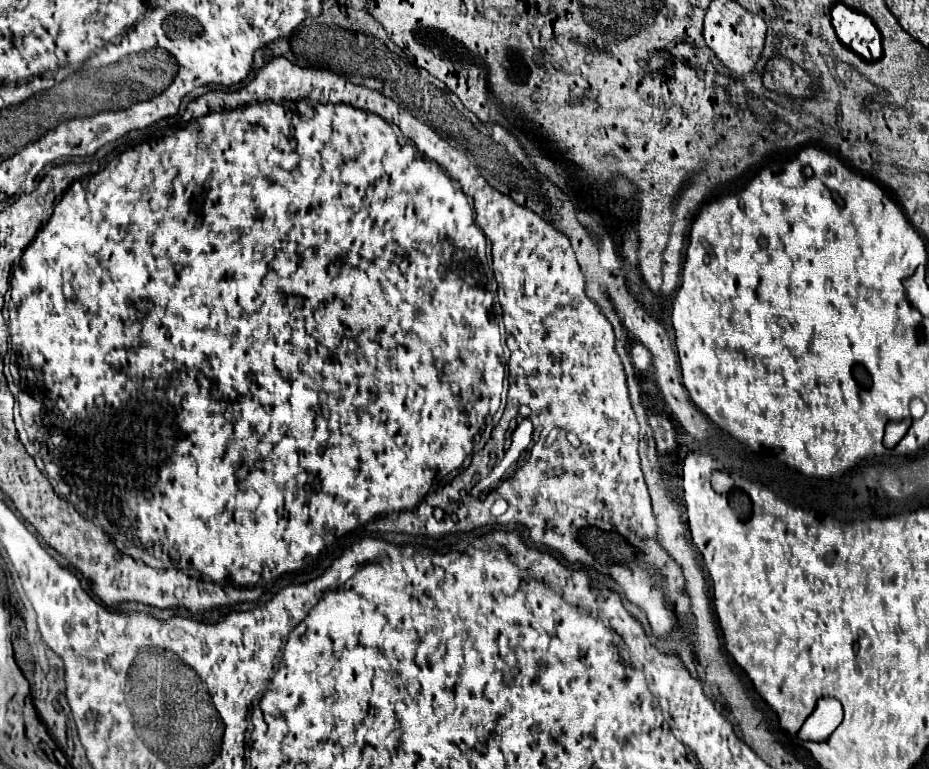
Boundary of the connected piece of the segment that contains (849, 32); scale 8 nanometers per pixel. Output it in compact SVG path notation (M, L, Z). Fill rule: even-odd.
M837 4L831 12L831 18L841 44L851 48L863 60L873 62L881 58L881 34L869 16L851 10L845 4Z

